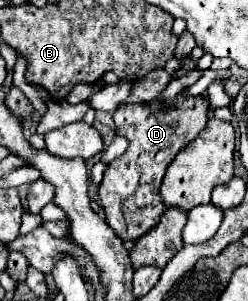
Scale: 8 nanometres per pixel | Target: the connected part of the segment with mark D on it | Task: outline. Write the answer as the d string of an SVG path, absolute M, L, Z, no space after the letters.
M177 93L171 101L165 103L159 103L159 99L145 103L125 103L115 111L115 131L119 137L129 141L129 147L121 157L107 165L99 185L99 203L105 209L109 227L117 233L119 239L135 241L157 225L167 209L159 195L165 169L175 159L175 155L201 133L209 121L207 113L207 95L191 97L185 93Z

